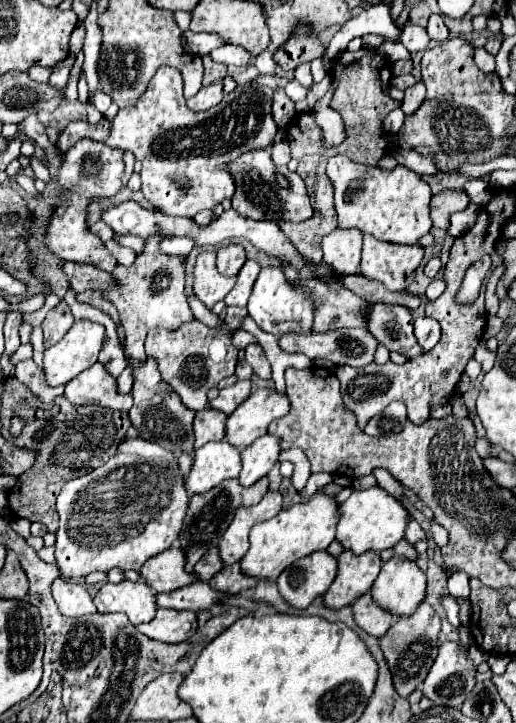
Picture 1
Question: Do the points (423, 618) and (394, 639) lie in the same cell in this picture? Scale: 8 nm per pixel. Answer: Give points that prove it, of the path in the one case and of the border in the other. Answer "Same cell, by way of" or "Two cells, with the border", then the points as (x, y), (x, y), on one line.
Same cell, by way of (411, 633)

